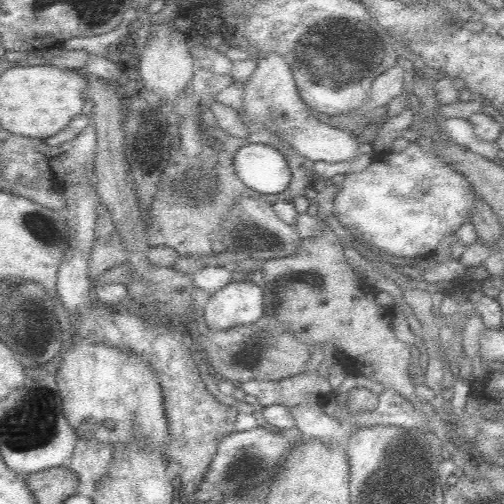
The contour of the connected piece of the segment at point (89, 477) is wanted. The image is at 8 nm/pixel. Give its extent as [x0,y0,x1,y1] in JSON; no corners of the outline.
[70,438,114,498]

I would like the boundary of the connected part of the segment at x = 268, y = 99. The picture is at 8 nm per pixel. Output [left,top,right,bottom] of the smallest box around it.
[244,54,360,164]

